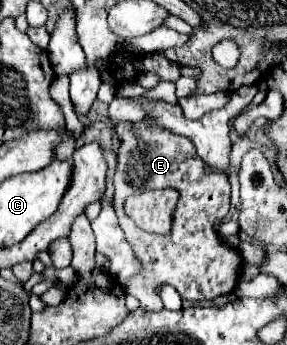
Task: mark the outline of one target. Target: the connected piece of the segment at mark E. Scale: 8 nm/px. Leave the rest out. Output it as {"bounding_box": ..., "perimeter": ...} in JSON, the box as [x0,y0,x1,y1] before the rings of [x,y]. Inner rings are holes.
{"bounding_box":[113,122,241,311],"perimeter":[[[119,122],[115,130],[121,138],[121,148],[115,172],[113,206],[127,242],[131,244],[135,256],[143,262],[141,278],[129,278],[123,282],[125,292],[135,296],[141,302],[141,308],[149,311],[163,308],[155,292],[157,284],[161,282],[171,284],[185,300],[213,300],[221,294],[229,294],[239,280],[241,258],[237,250],[229,248],[217,238],[215,230],[229,212],[227,176],[207,170],[189,138],[147,124],[131,122]],[[155,188],[175,188],[181,194],[173,213],[171,232],[165,236],[149,234],[137,228],[137,224],[123,212],[125,198],[135,192],[147,192]]]}

